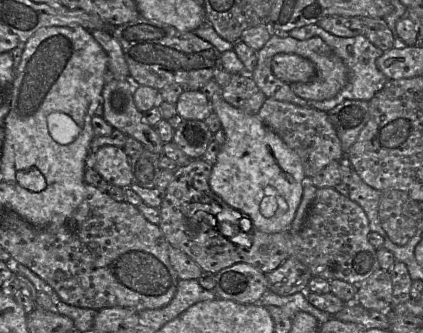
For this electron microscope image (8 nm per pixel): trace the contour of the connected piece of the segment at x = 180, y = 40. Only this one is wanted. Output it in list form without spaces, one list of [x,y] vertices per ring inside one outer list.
[[[143,17],[116,27],[109,27],[111,35],[120,43],[133,83],[162,90],[170,84],[179,84],[184,90],[201,90],[214,74],[223,69],[221,52],[210,42],[193,32],[181,32],[174,27]]]

